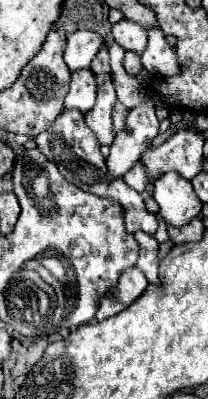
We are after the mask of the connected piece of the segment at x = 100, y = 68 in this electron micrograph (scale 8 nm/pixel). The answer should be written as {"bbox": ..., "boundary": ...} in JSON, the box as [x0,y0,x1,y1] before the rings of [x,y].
{"bbox":[90,48,110,76],"boundary":[[[102,48],[100,54],[96,56],[96,60],[92,60],[90,70],[92,70],[96,76],[110,74],[110,62],[108,62],[108,50],[106,50],[106,48]]]}

